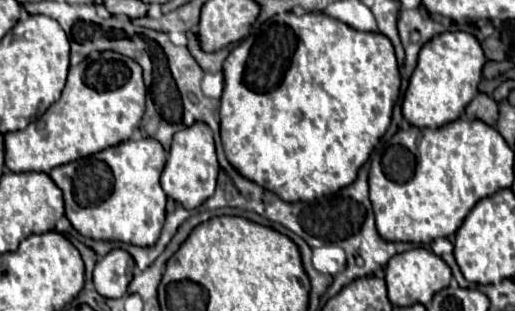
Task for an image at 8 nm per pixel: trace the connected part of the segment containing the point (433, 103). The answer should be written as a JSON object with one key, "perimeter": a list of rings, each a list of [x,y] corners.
{"perimeter":[[[443,32],[431,38],[431,42],[419,52],[417,68],[409,80],[401,106],[403,118],[417,128],[441,128],[461,118],[465,106],[477,94],[483,64],[483,50],[475,36],[467,32]]]}

